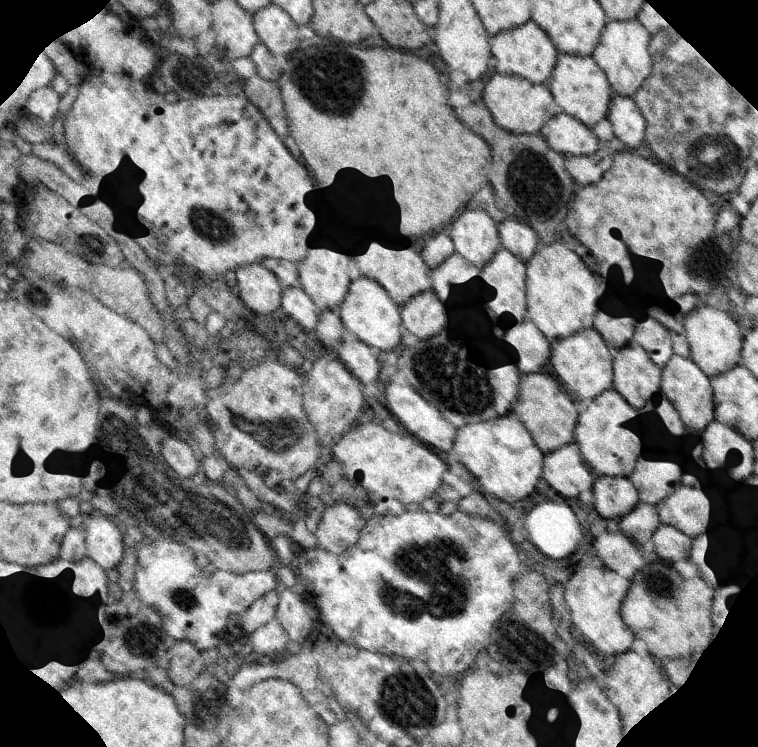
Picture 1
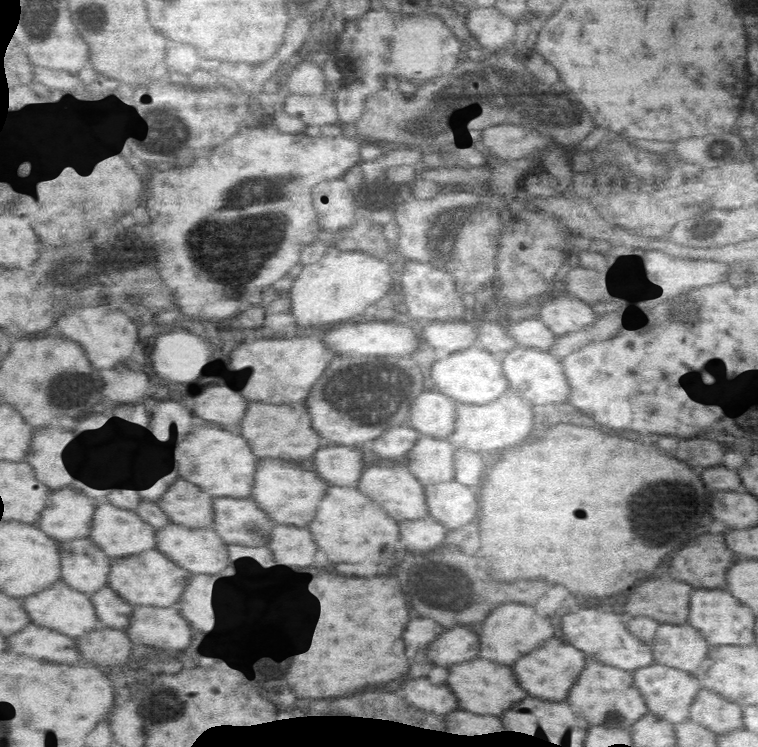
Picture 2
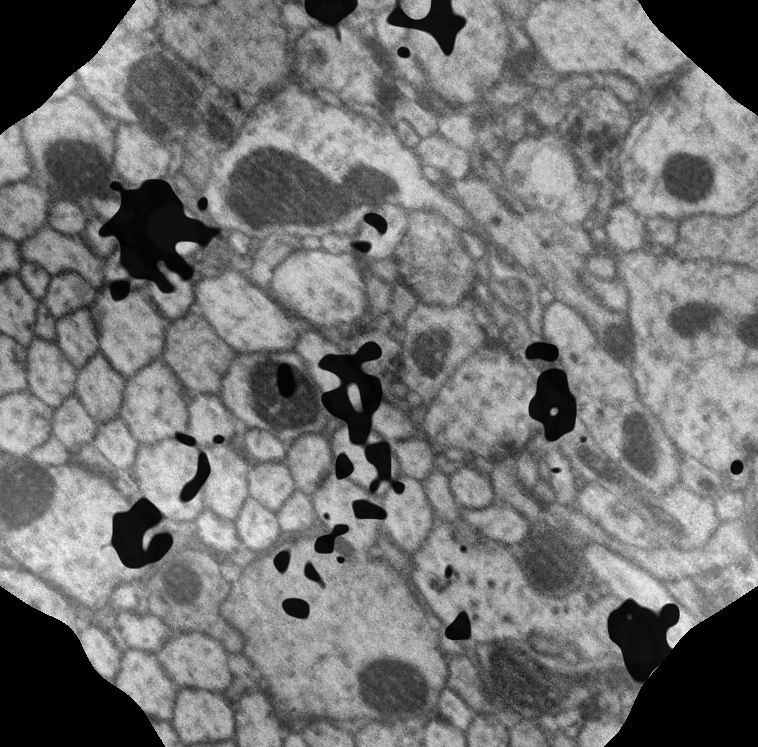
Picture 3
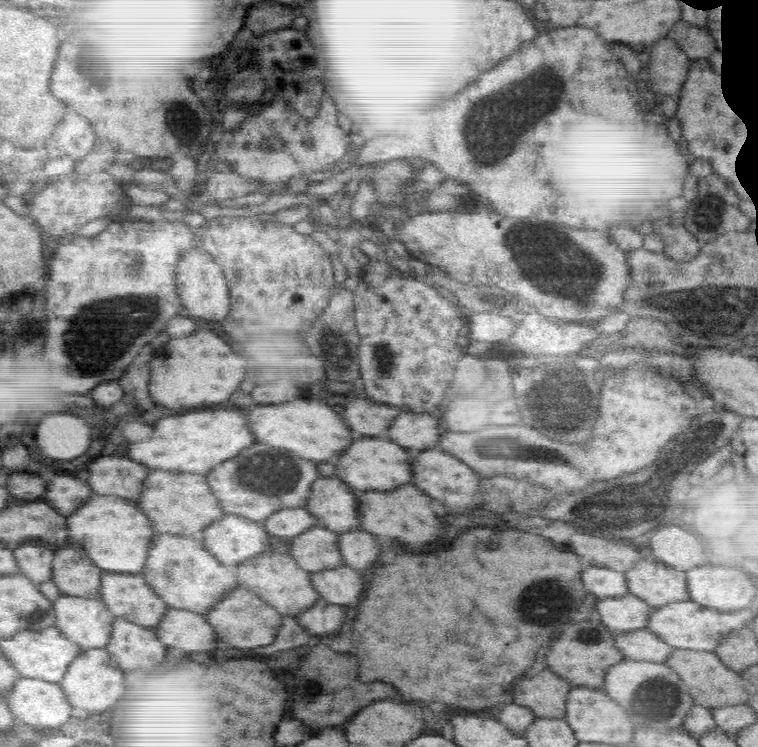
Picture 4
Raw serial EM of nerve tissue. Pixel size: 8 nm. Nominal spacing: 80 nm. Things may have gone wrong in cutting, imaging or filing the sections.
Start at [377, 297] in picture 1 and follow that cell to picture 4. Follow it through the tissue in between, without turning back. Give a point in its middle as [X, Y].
[374, 465]

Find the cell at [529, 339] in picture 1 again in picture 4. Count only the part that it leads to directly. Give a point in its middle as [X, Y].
[232, 539]

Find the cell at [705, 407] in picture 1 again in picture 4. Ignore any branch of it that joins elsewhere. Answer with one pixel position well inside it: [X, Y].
[89, 621]

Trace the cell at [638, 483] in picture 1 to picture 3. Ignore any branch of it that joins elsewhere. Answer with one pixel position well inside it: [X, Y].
[68, 293]

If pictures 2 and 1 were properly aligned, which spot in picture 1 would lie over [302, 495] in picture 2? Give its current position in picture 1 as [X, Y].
[568, 348]

